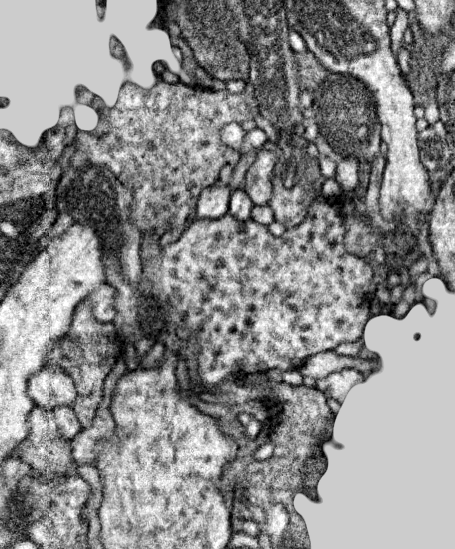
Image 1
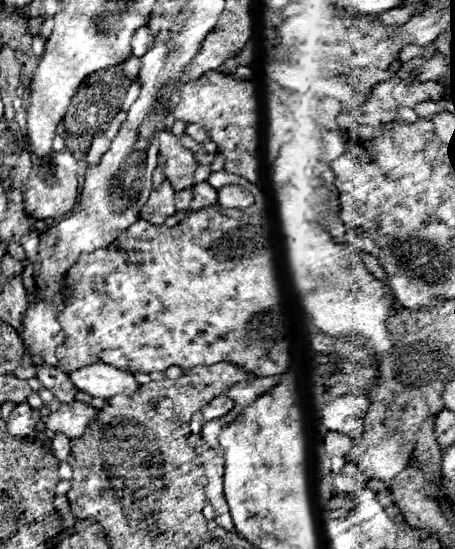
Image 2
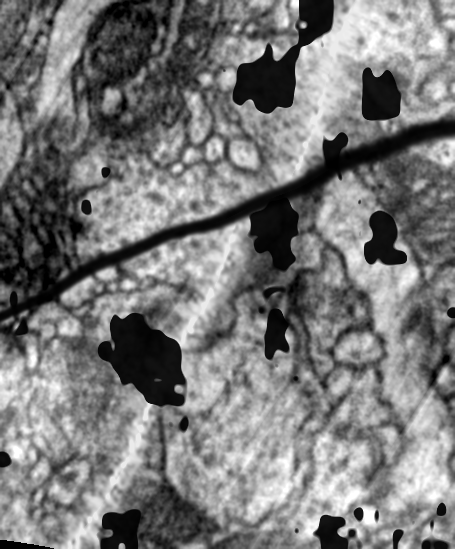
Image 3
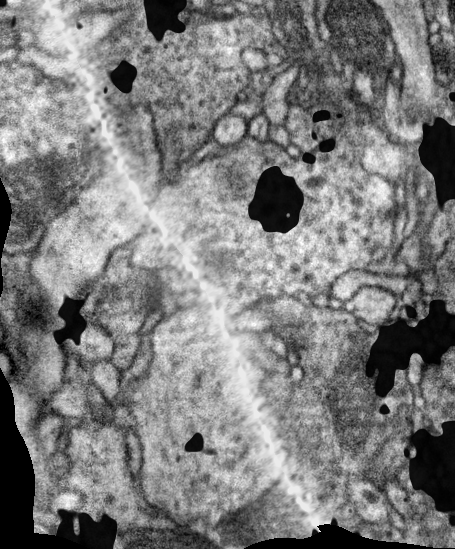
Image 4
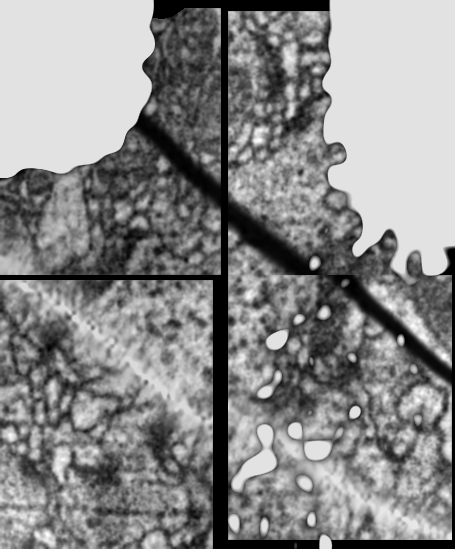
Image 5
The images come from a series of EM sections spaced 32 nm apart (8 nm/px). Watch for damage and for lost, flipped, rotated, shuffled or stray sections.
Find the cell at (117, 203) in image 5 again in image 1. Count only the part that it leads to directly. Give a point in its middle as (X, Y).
(347, 171)

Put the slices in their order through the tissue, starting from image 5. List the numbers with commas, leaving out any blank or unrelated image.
5, 1, 3, 4, 2

